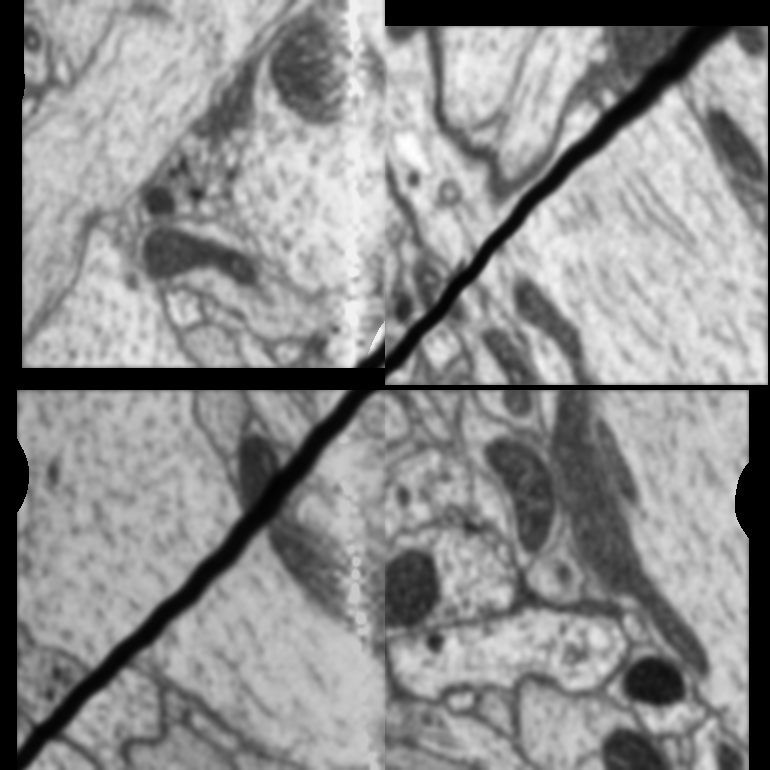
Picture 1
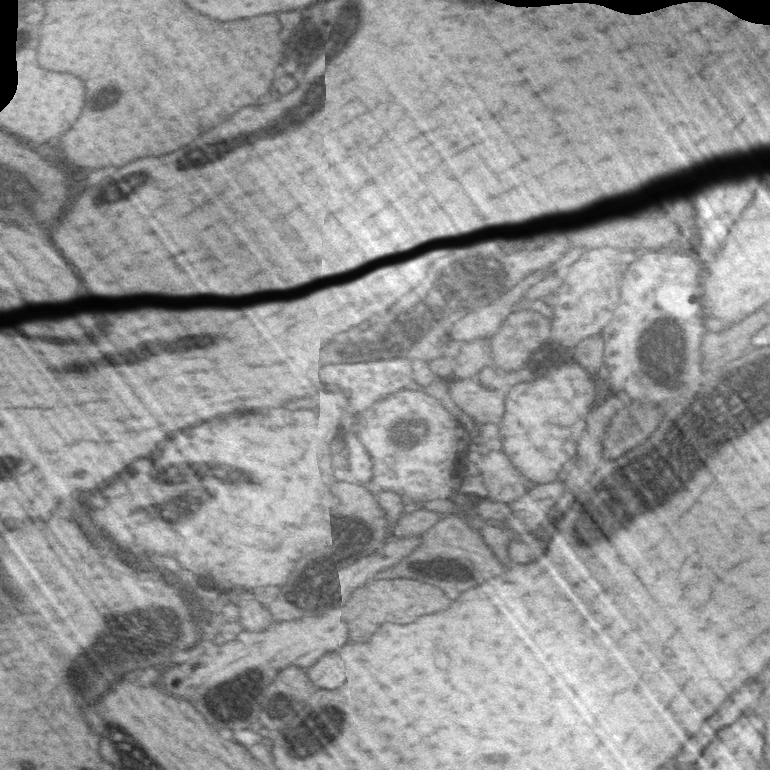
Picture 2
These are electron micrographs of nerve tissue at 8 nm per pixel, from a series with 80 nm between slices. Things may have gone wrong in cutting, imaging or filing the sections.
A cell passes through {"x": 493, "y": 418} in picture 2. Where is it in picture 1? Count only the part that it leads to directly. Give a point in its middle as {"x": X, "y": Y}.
{"x": 385, "y": 422}

